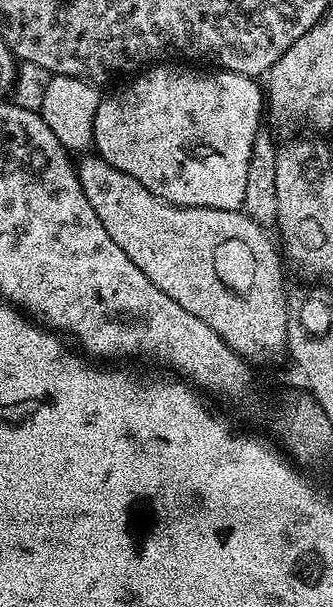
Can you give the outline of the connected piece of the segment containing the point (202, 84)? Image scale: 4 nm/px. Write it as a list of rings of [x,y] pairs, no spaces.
[[[158,62],[134,75],[122,88],[113,93],[102,95],[99,110],[95,110],[93,123],[92,147],[96,155],[103,157],[111,166],[123,170],[123,174],[131,174],[135,182],[147,186],[151,194],[168,204],[183,206],[184,208],[214,208],[215,210],[238,210],[243,205],[243,193],[247,190],[247,166],[251,162],[251,150],[258,132],[262,131],[261,112],[263,116],[263,88],[252,76],[223,72],[220,70],[198,70],[193,66],[186,66],[181,62]]]

